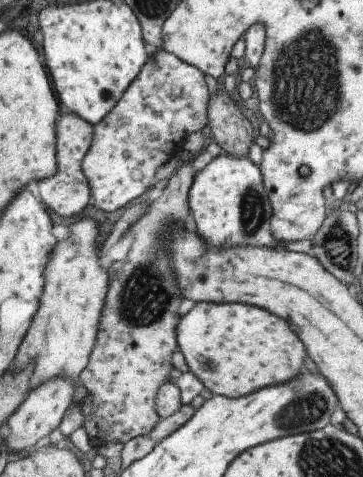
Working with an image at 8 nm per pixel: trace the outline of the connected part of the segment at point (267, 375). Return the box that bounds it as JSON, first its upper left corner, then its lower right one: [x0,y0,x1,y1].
[177,301,307,399]

